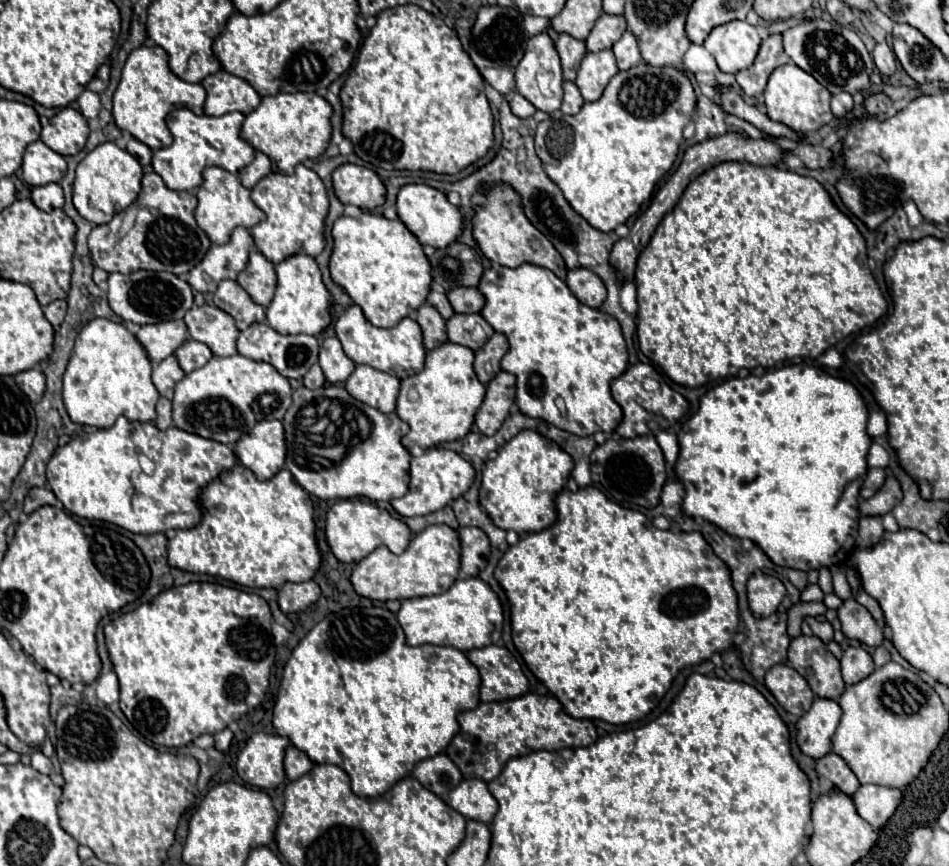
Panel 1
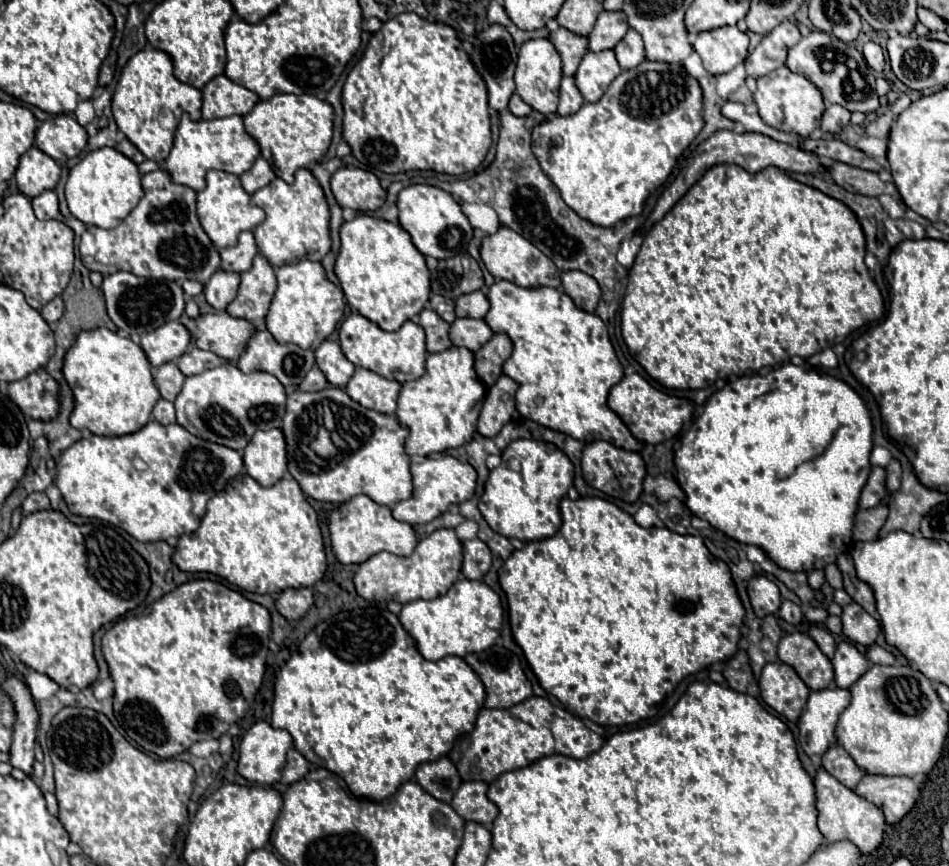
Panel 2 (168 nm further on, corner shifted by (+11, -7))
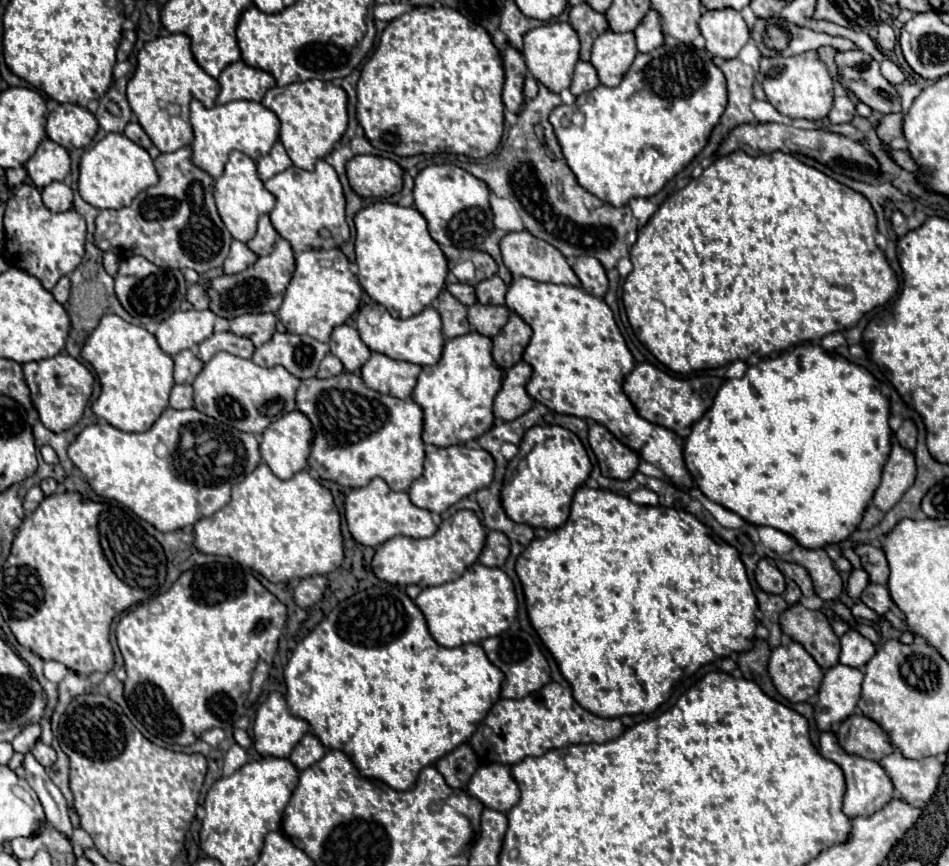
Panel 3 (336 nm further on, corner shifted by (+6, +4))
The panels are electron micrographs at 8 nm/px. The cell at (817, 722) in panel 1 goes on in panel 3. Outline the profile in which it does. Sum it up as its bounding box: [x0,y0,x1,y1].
[814,664,862,730]

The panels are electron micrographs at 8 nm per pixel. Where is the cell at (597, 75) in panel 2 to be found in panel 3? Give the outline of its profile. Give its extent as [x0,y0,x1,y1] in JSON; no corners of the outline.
[592,32,638,86]

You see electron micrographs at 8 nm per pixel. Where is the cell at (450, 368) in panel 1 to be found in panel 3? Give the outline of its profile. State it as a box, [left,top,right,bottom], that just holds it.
[412,332,502,446]

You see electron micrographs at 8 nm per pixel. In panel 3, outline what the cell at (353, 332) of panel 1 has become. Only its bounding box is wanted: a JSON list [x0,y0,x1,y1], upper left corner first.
[356,304,446,366]

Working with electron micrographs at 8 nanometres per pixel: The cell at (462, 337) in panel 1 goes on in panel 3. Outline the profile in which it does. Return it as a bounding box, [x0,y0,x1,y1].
[468,304,508,336]

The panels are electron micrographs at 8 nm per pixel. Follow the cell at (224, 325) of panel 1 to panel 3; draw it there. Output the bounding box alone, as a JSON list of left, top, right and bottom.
[230,314,276,346]

